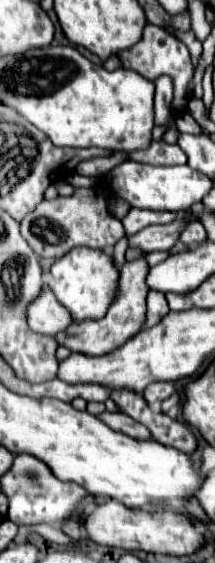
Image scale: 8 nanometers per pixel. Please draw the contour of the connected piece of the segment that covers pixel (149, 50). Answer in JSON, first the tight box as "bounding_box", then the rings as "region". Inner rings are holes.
{"bounding_box":[118,25,194,113],"region":[[[146,25],[142,39],[140,39],[134,47],[120,51],[118,57],[120,57],[120,61],[122,61],[124,67],[134,69],[136,73],[140,73],[142,77],[146,77],[146,79],[150,79],[150,81],[154,81],[158,75],[170,75],[170,77],[174,79],[174,101],[172,101],[172,111],[182,113],[182,111],[186,109],[186,105],[188,105],[186,85],[188,85],[188,81],[192,79],[194,65],[192,65],[188,47],[186,47],[182,41],[178,41],[176,37],[172,37],[170,33],[166,33],[162,27]]]}

